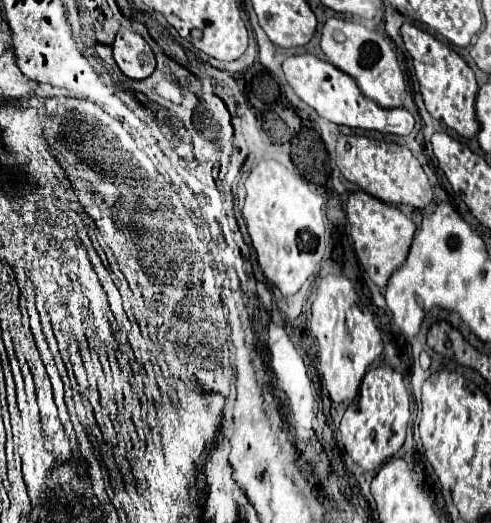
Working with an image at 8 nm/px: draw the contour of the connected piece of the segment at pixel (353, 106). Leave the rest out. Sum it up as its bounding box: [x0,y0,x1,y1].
[283,53,415,135]

